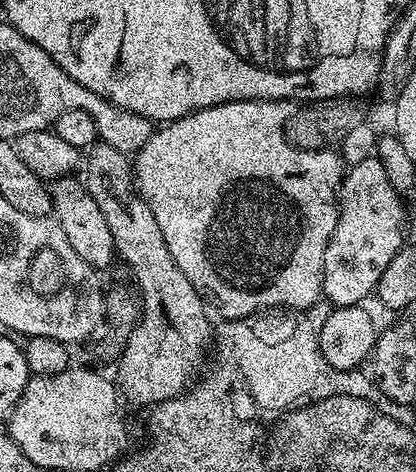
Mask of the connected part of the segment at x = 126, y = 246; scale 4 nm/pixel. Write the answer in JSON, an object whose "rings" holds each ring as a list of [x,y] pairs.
{"rings":[[[97,141],[87,148],[83,171],[82,182],[110,228],[116,255],[124,258],[125,265],[132,270],[140,286],[138,302],[142,310],[135,329],[126,341],[124,352],[115,364],[114,382],[129,404],[137,403],[148,409],[173,399],[175,395],[184,394],[201,374],[214,343],[214,323],[208,320],[209,312],[204,300],[194,285],[186,281],[186,273],[174,265],[174,257],[170,257],[170,249],[166,249],[162,229],[158,229],[158,221],[154,221],[150,205],[146,205],[136,188],[134,167],[129,156],[114,149],[114,145]]]}

